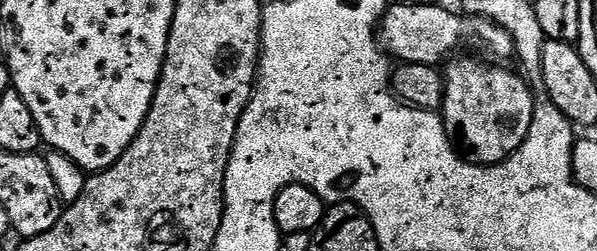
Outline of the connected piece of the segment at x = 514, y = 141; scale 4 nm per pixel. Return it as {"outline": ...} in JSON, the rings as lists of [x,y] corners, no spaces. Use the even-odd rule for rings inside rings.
{"outline":[[[459,55],[446,62],[441,110],[443,125],[451,136],[451,144],[474,164],[495,165],[498,161],[506,161],[512,153],[518,151],[531,130],[536,100],[532,86],[526,85],[517,74],[510,73],[502,64],[488,63],[475,55]]]}

